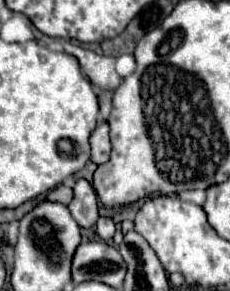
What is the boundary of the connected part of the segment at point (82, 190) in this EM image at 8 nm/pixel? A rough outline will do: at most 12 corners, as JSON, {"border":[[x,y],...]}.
{"border":[[86,179],[74,183],[68,209],[84,229],[98,221],[98,201]]}

